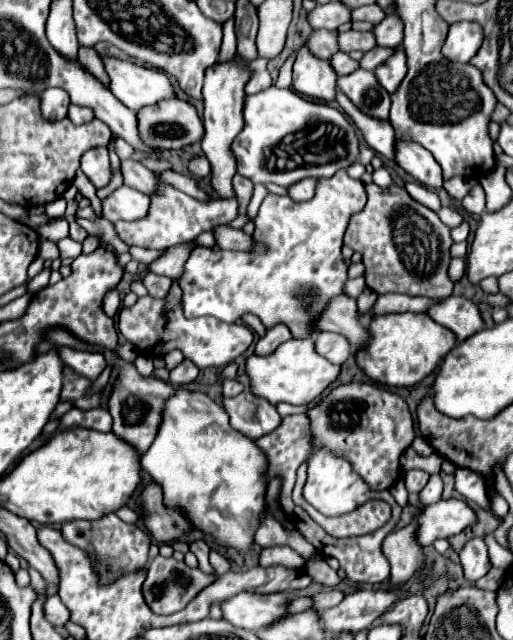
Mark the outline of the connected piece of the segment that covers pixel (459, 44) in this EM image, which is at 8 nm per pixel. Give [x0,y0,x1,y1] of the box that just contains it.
[444,21,484,63]

